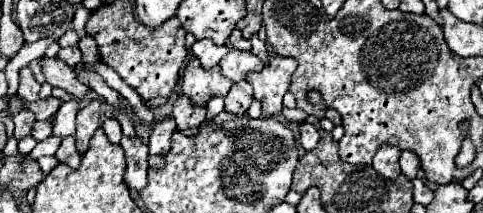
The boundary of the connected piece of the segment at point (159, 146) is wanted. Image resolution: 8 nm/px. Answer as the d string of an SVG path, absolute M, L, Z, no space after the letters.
M164 118L152 124L152 134L150 134L150 154L160 154L164 156L170 150L170 136L176 132L176 122L174 118Z

